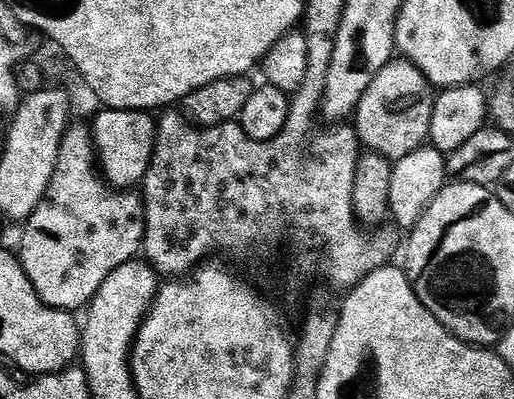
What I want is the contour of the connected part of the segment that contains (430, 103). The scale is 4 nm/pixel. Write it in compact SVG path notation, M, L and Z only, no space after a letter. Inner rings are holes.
M392 59L377 79L369 83L369 91L361 95L361 103L353 114L353 128L359 135L360 146L392 163L424 148L429 141L435 98L431 82L416 65L406 59Z

